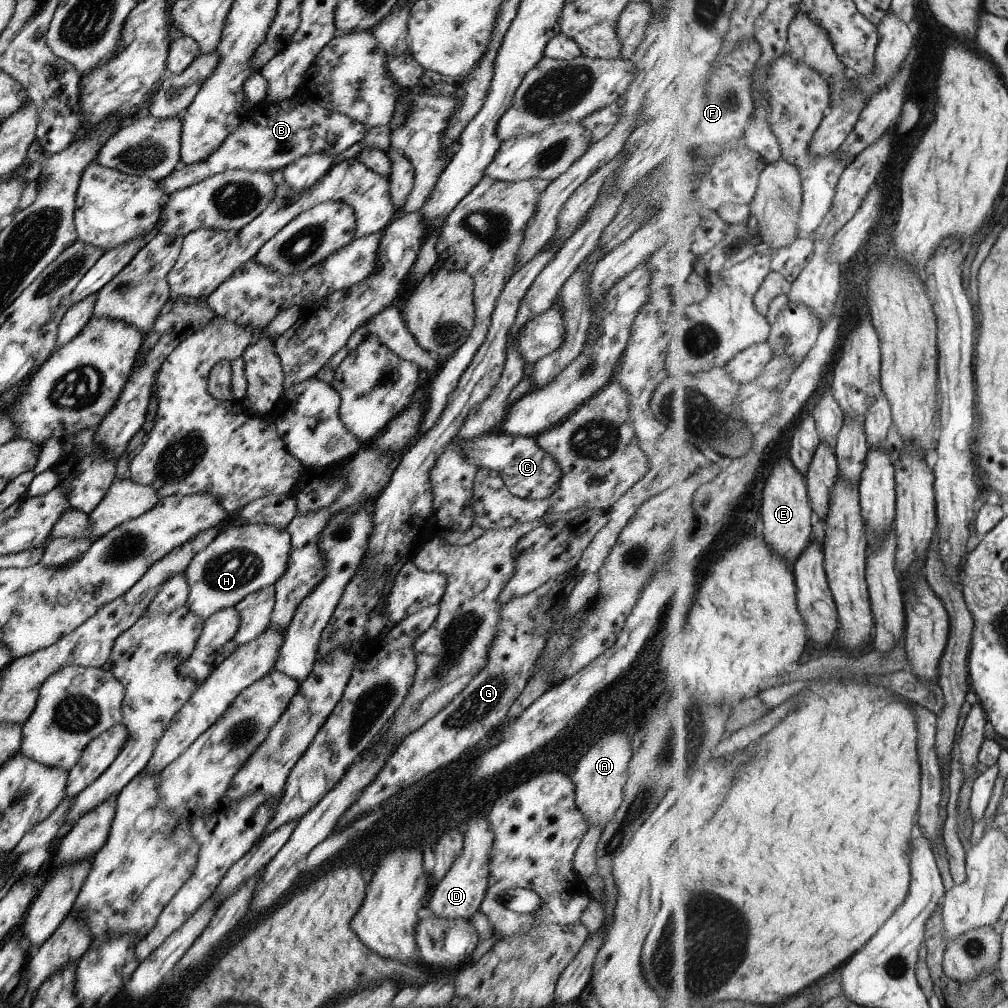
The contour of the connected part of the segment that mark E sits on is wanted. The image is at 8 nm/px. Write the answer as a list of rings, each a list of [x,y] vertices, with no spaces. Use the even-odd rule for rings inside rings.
[[[791,459],[779,460],[769,474],[762,494],[761,516],[766,542],[775,552],[795,564],[812,541],[811,523],[814,521],[814,513],[806,476]]]

